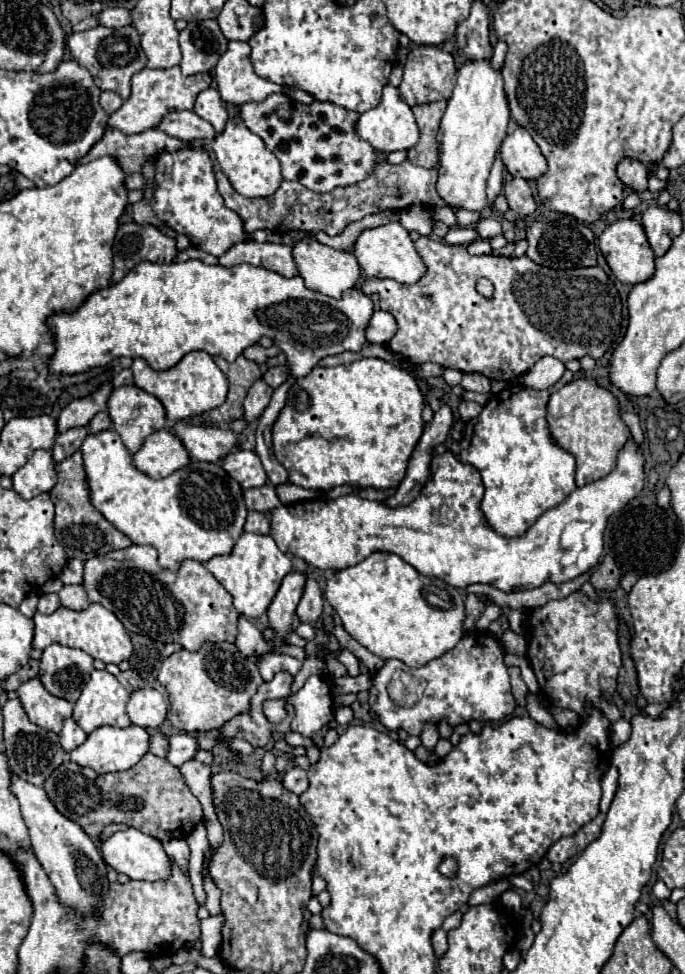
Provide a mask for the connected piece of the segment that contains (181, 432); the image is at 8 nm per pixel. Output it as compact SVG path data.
M176 422L168 428L168 432L172 432L182 442L192 460L218 462L222 456L236 448L236 434L218 426L194 426Z

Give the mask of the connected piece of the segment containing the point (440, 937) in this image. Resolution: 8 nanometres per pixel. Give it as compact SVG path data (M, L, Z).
M438 928L432 936L432 946L434 946L434 952L436 952L436 958L442 958L448 950L448 944L446 944L446 932L442 928Z

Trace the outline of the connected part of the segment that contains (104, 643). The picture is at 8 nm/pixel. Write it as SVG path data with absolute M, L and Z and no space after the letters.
M90 604L84 610L70 610L70 608L58 608L54 614L34 614L34 642L32 646L38 650L44 650L50 644L62 644L70 648L80 648L88 652L92 658L98 658L102 662L120 664L122 660L128 660L134 652L130 634L122 626L122 622L106 610L102 604Z

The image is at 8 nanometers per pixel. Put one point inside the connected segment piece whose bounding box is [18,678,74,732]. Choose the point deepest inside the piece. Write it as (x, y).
(42, 708)

